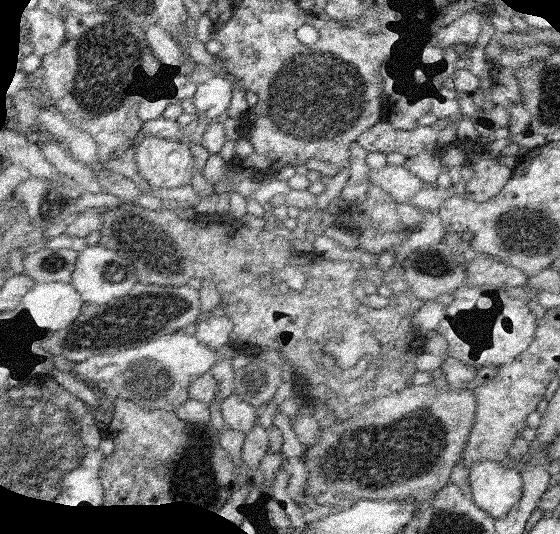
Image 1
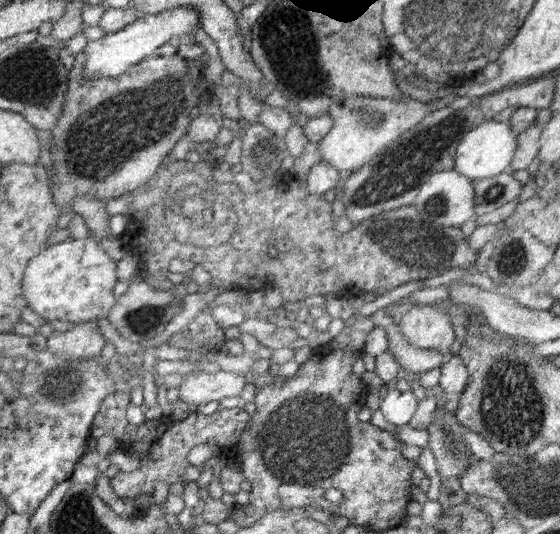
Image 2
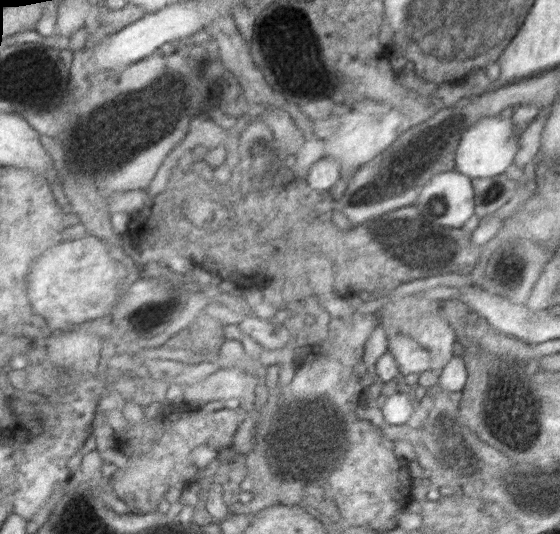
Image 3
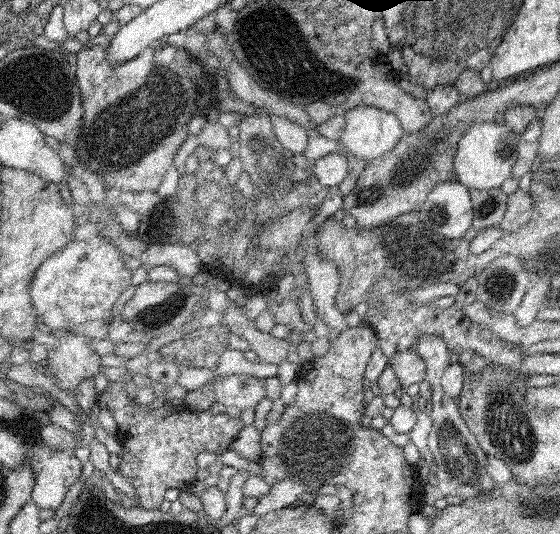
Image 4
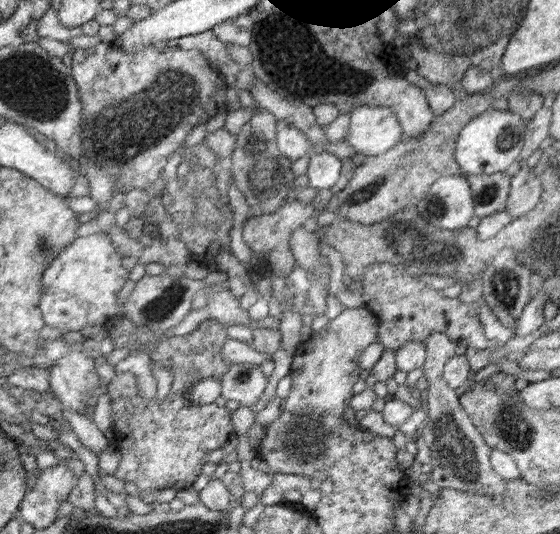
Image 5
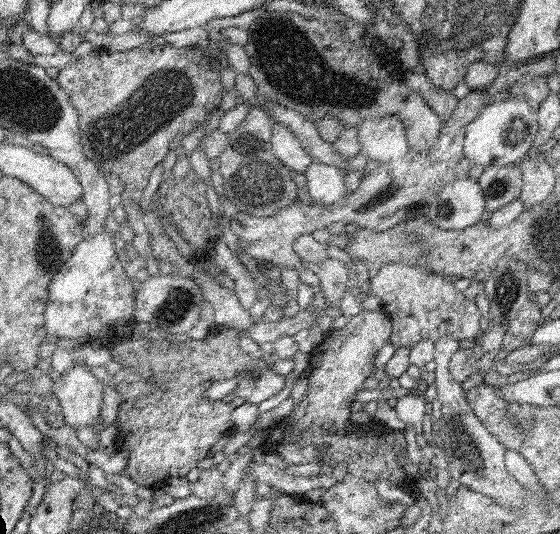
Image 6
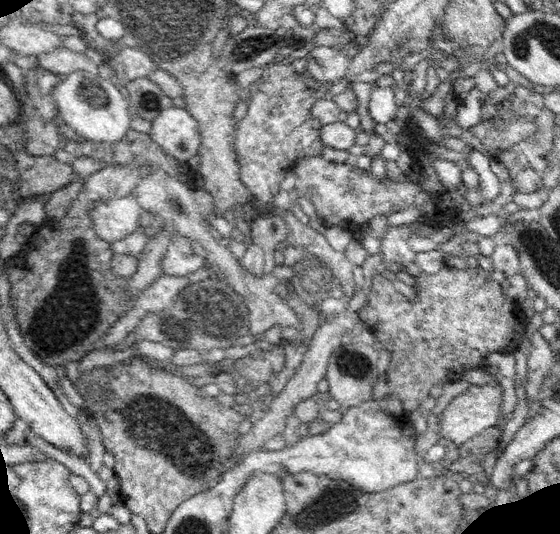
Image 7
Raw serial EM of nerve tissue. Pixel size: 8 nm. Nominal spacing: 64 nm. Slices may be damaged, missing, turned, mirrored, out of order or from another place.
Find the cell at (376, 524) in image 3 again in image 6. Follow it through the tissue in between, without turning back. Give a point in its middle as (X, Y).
(340, 365)

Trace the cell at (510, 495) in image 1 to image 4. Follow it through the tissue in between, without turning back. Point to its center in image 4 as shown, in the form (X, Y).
(20, 145)

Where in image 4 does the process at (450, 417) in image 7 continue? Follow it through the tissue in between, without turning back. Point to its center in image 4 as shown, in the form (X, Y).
(74, 360)

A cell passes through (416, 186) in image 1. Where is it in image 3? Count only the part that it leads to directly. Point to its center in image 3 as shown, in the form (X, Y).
(227, 384)

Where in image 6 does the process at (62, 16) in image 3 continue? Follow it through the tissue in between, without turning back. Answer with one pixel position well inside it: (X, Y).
(66, 13)

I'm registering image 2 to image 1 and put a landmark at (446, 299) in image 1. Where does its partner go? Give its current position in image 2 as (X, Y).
(113, 293)

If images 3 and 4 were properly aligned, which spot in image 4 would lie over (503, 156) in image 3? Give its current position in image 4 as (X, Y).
(499, 169)

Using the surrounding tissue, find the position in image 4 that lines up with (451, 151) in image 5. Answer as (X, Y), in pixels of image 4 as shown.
(450, 159)

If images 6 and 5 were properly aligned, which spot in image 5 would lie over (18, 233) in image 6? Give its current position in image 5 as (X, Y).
(17, 226)

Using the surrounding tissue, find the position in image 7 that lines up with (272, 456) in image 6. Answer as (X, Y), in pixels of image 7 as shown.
(467, 213)

